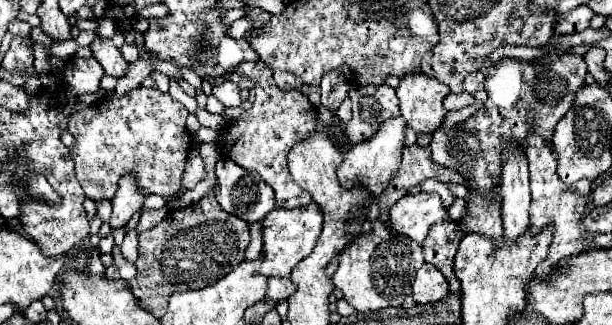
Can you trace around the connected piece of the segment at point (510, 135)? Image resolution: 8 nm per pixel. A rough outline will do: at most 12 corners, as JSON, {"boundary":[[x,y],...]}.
{"boundary":[[500,59],[484,109],[480,141],[494,191],[508,141],[552,139],[584,87],[586,61]]}

